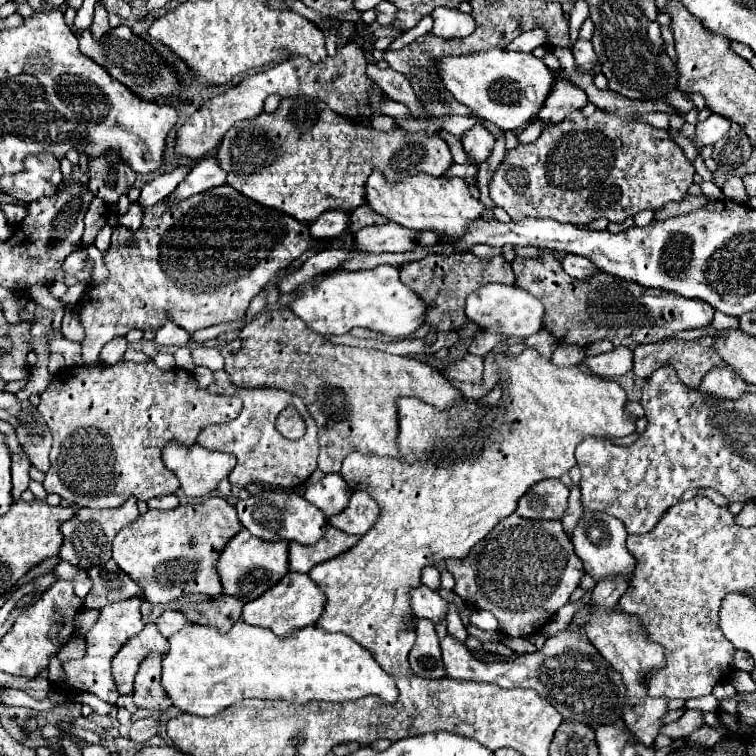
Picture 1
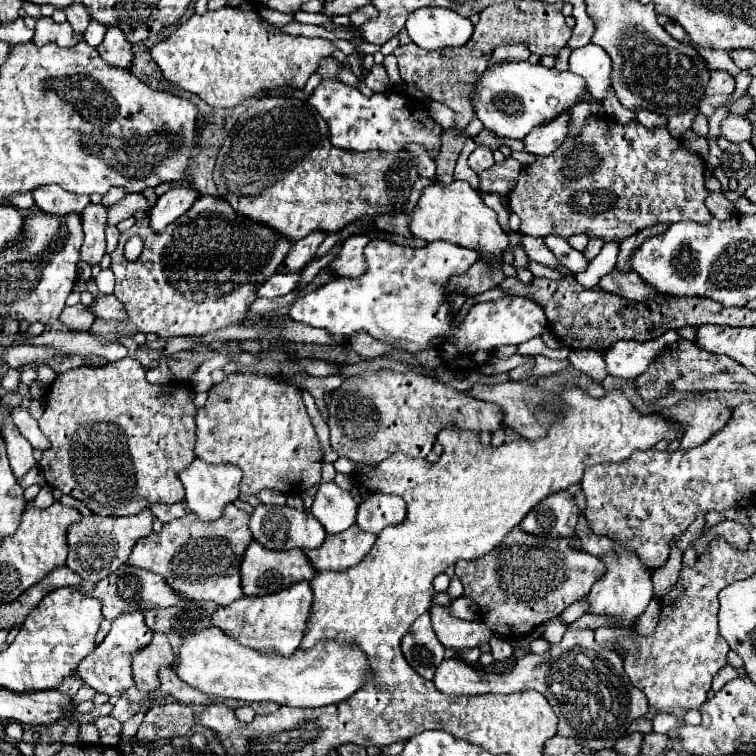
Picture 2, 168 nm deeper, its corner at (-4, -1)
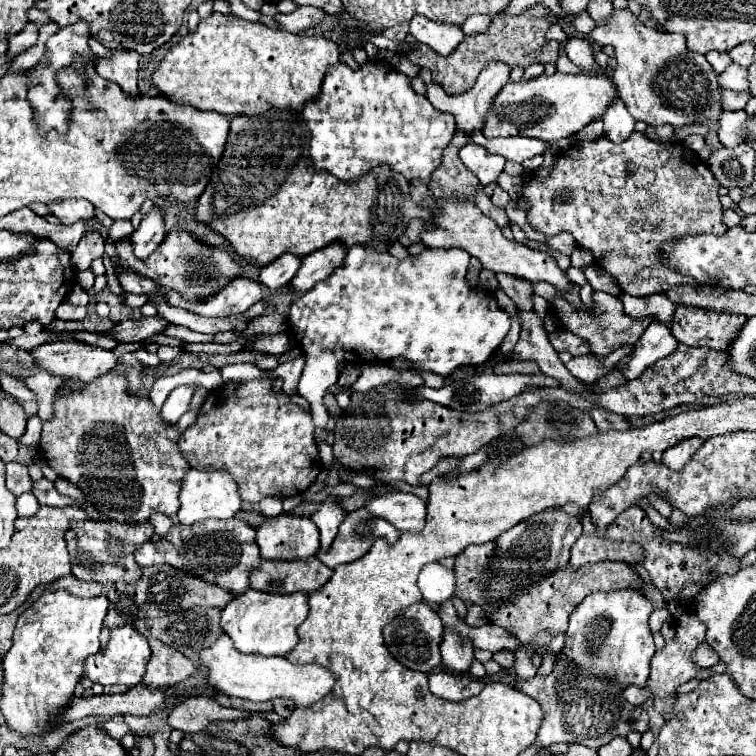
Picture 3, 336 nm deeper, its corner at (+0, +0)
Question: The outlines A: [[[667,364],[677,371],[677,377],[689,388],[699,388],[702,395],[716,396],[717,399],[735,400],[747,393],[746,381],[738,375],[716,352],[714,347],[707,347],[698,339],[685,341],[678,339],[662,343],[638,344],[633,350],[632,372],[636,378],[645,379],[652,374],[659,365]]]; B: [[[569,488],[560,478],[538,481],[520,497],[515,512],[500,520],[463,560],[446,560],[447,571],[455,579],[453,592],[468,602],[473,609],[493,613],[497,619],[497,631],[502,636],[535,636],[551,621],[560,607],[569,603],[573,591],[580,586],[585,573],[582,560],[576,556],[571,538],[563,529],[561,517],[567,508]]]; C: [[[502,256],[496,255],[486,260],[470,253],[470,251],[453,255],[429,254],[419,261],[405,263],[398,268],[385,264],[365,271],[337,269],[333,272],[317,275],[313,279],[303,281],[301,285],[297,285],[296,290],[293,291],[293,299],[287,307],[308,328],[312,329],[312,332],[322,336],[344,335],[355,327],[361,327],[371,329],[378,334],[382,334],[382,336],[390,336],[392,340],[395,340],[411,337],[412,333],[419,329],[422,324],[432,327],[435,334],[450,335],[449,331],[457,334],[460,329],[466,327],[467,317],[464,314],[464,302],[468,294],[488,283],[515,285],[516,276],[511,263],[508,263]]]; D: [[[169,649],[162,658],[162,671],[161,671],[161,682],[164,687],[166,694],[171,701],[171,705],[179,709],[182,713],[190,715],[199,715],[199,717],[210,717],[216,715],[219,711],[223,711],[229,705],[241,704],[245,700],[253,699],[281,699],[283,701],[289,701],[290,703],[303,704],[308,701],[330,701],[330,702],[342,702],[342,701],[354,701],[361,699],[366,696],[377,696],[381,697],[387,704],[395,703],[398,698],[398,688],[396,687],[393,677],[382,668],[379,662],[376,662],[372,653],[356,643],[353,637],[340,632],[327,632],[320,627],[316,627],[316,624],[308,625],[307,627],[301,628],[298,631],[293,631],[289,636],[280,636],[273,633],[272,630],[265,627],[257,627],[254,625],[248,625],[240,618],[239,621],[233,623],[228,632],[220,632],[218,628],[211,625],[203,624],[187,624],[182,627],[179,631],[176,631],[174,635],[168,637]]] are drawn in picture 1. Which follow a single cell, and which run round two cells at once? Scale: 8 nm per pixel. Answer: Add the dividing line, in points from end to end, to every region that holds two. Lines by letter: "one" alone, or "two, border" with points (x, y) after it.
A: two, border (724, 364), (719, 367), (713, 367), (699, 382), (699, 387)
B: two, border (515, 512), (525, 518), (557, 518), (560, 520)
C: two, border (399, 267), (399, 280), (406, 284), (423, 303), (425, 308), (422, 318), (423, 323)
D: one

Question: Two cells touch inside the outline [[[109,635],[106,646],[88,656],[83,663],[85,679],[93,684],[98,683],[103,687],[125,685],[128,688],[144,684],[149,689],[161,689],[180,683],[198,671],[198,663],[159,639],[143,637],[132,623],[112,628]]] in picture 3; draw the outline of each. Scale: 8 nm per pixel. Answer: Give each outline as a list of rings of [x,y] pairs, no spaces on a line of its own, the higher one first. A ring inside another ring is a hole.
[[[132,623],[112,628],[109,630],[109,635],[106,646],[101,647],[98,653],[93,653],[84,660],[83,673],[86,676],[85,679],[103,687],[125,685],[128,688],[133,688],[141,684],[142,677],[146,673],[146,665],[151,656],[148,638],[143,637]]]
[[[148,639],[151,656],[141,684],[149,689],[161,689],[184,681],[198,671],[198,663],[185,657],[180,651],[159,639]]]

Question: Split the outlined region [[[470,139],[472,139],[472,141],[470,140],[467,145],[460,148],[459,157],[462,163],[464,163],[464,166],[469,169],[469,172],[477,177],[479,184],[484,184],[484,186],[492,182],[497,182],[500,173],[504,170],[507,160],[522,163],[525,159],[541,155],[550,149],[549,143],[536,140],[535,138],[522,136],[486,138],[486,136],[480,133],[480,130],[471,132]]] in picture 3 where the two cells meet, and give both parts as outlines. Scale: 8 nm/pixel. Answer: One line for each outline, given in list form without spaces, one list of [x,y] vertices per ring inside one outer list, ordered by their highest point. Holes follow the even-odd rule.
[[[480,130],[471,132],[470,139],[478,145],[486,147],[489,153],[500,155],[515,163],[522,163],[525,159],[541,155],[550,149],[549,143],[535,138],[522,136],[486,138],[480,133]]]
[[[471,140],[467,145],[460,148],[459,157],[464,166],[469,169],[469,172],[477,177],[479,184],[484,184],[484,186],[497,182],[507,161],[500,155],[489,153],[486,147]]]

